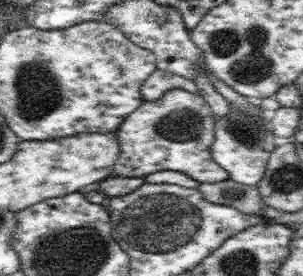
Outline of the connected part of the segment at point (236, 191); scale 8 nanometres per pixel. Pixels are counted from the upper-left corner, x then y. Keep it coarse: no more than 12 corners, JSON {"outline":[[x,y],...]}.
{"outline":[[228,178],[200,182],[208,202],[233,206],[244,214],[264,215],[256,184]]}

